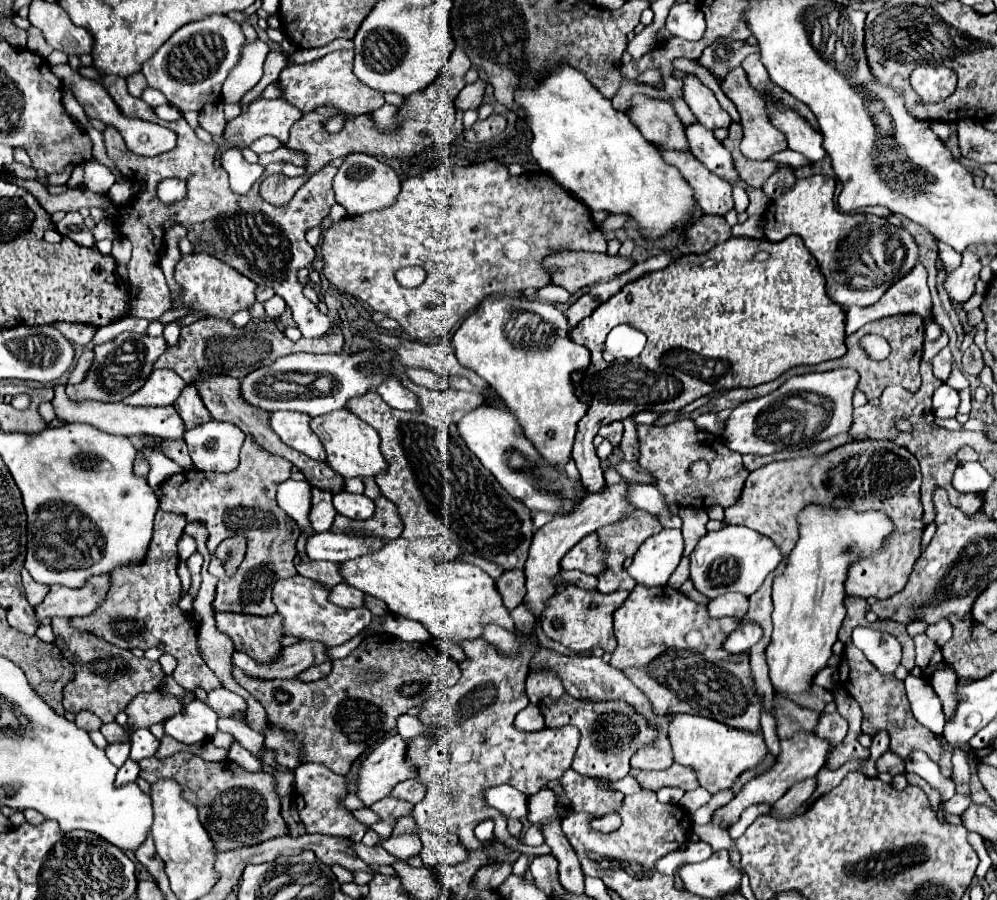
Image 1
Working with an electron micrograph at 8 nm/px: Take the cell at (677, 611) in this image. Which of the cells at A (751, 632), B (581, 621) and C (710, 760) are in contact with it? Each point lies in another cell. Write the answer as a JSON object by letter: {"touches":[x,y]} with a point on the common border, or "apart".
{"A":{"touches":[728,635]},"B":{"touches":[613,622]},"C":{"touches":[716,721]}}

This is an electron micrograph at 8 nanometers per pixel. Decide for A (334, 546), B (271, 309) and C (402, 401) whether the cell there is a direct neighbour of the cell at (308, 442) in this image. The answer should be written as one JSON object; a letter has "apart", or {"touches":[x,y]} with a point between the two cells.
{"A":"apart","B":"apart","C":"apart"}

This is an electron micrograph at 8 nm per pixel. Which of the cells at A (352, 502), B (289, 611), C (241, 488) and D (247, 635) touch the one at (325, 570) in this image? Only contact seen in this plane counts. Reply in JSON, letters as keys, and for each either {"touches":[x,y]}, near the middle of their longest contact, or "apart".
{"A":"apart","B":{"touches":[313,580]},"C":{"touches":[295,566]},"D":"apart"}

